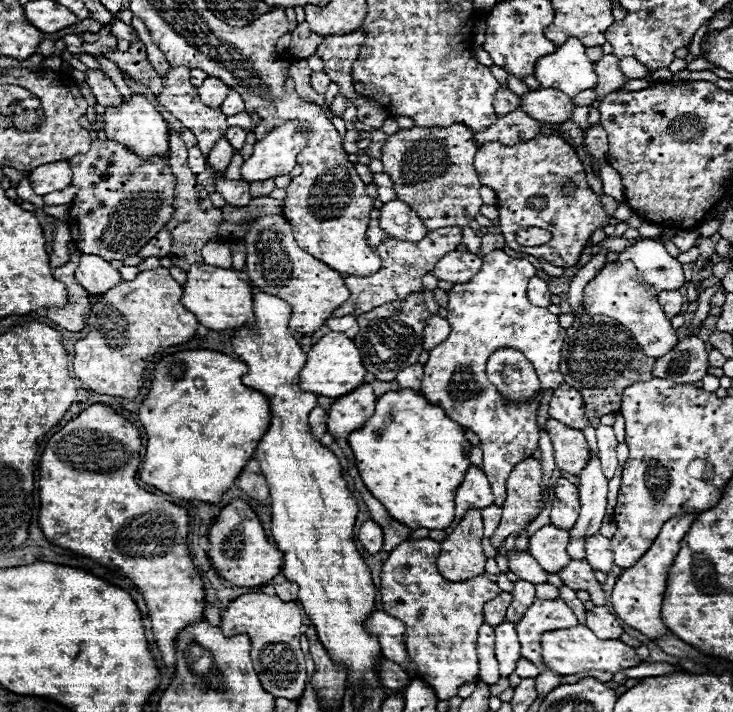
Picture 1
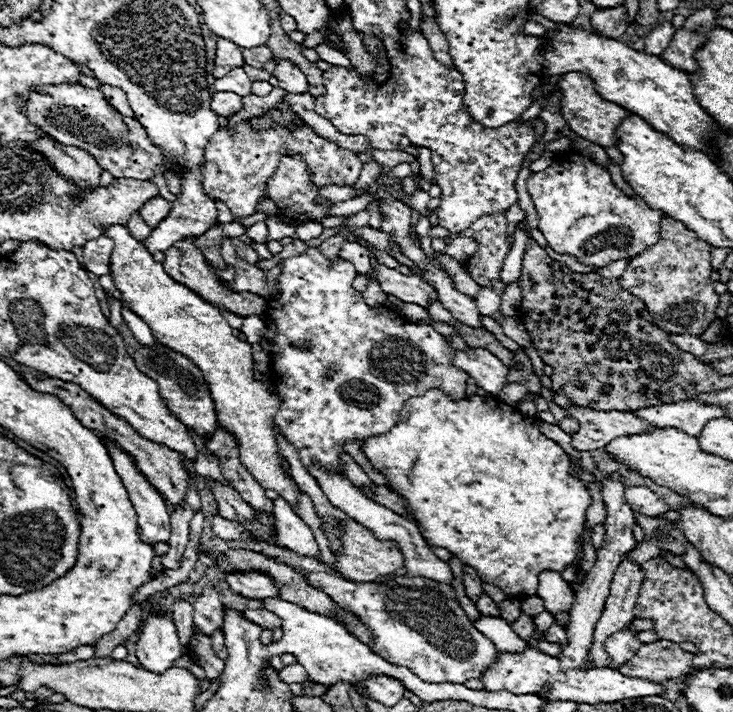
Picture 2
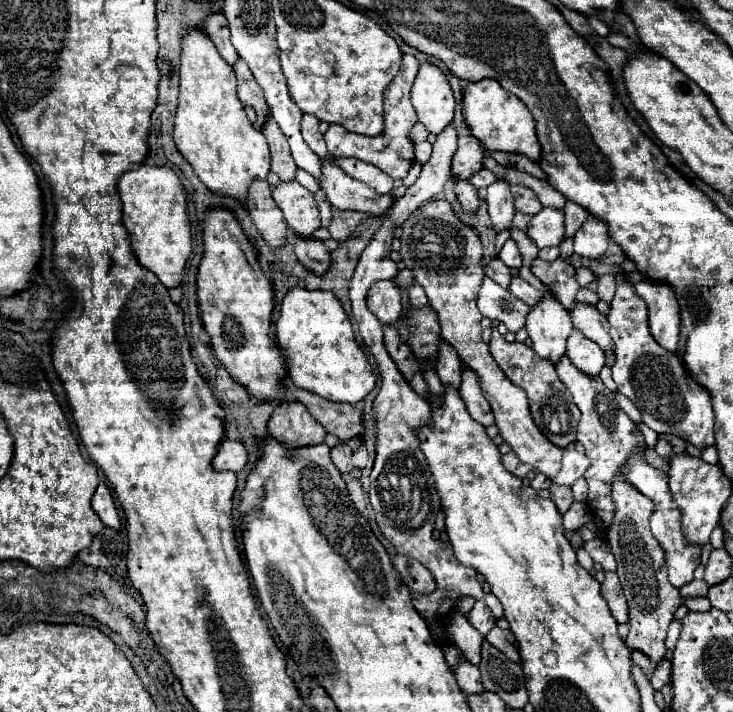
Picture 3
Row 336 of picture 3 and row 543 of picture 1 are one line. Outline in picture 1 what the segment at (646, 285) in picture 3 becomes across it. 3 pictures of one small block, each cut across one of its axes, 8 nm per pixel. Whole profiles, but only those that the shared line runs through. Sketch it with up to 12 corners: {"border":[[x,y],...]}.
{"border":[[696,514],[668,520],[624,570],[612,606],[650,640],[670,634],[660,608],[668,572]]}

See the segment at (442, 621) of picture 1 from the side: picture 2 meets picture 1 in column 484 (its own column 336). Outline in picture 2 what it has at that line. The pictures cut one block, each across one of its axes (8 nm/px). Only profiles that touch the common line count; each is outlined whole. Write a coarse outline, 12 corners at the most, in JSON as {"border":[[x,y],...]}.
{"border":[[406,576],[314,588],[372,628],[372,652],[464,684],[498,658],[448,584]]}

